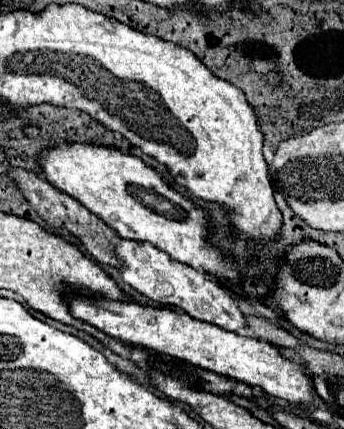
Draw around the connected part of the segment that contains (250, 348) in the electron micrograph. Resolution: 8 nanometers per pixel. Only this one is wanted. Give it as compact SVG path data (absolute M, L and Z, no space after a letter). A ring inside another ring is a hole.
M76 298L70 306L72 316L92 324L108 336L124 340L134 346L142 346L146 350L172 356L186 364L246 382L250 386L262 388L266 394L286 400L292 406L304 406L318 398L312 380L302 368L288 360L276 346L270 342L262 342L256 338L248 338L242 334L234 334L222 328L216 328L208 322L192 320L184 312L174 312L166 308L142 308L134 302L112 302L112 300L96 300L96 298Z

